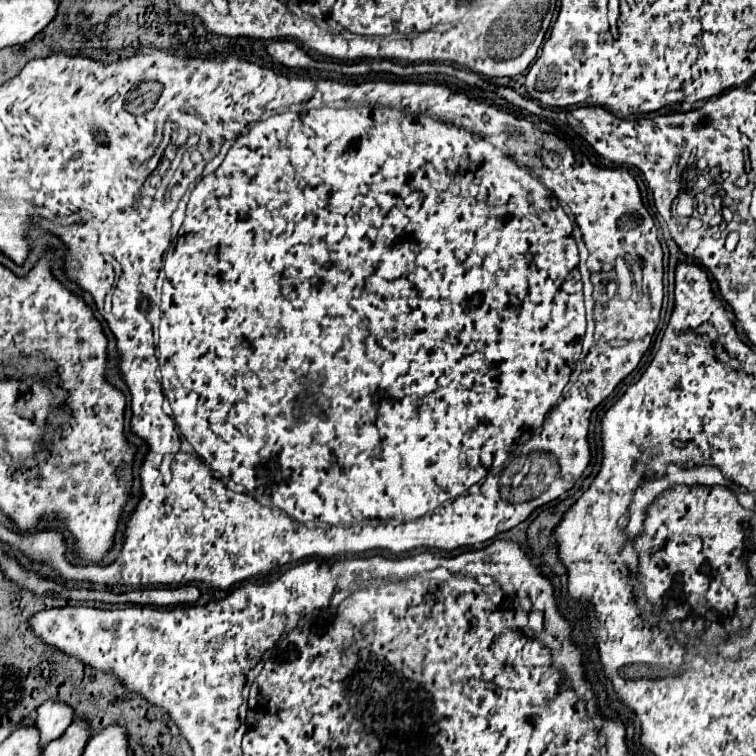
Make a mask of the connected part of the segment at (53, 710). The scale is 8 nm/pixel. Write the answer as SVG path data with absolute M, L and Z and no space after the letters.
M49 699L45 701L39 709L37 709L39 717L37 717L37 727L41 731L41 747L45 747L47 743L51 743L53 739L61 737L65 733L65 729L73 723L73 707L67 705L65 701L57 701L57 699Z

